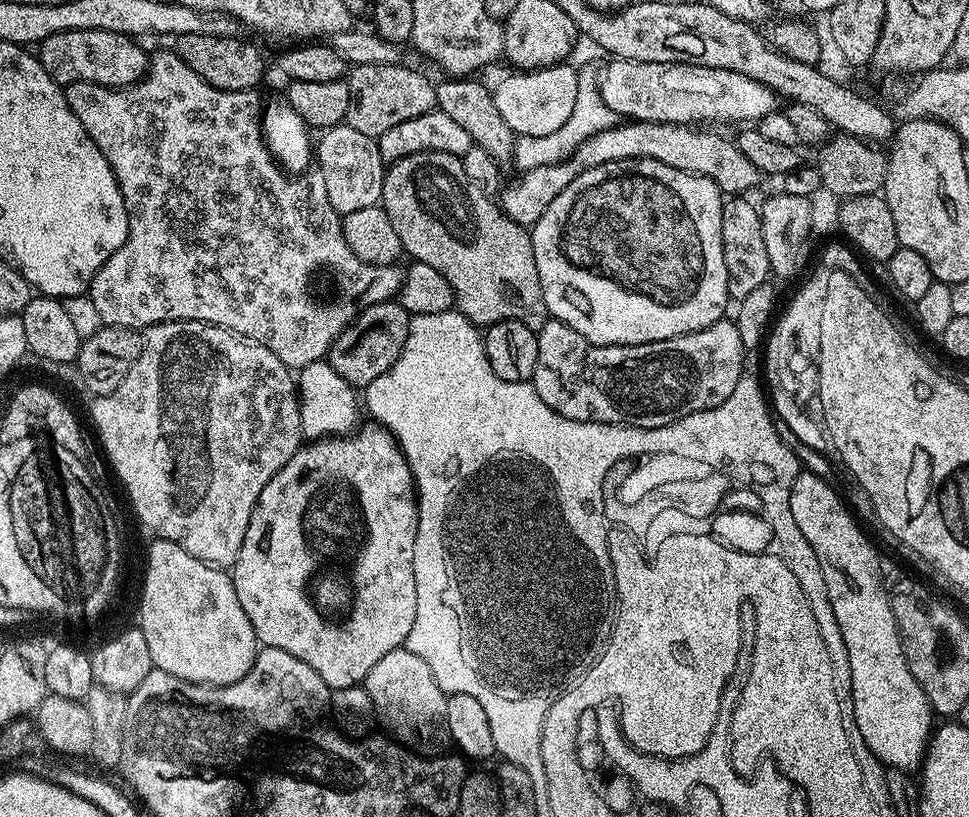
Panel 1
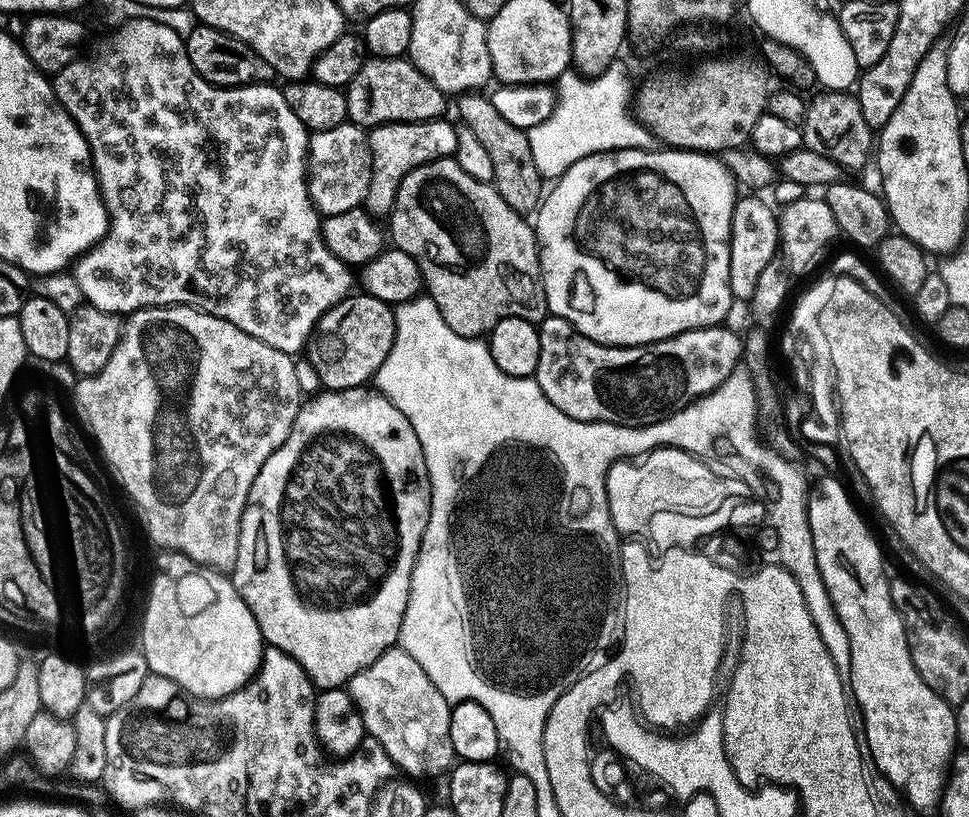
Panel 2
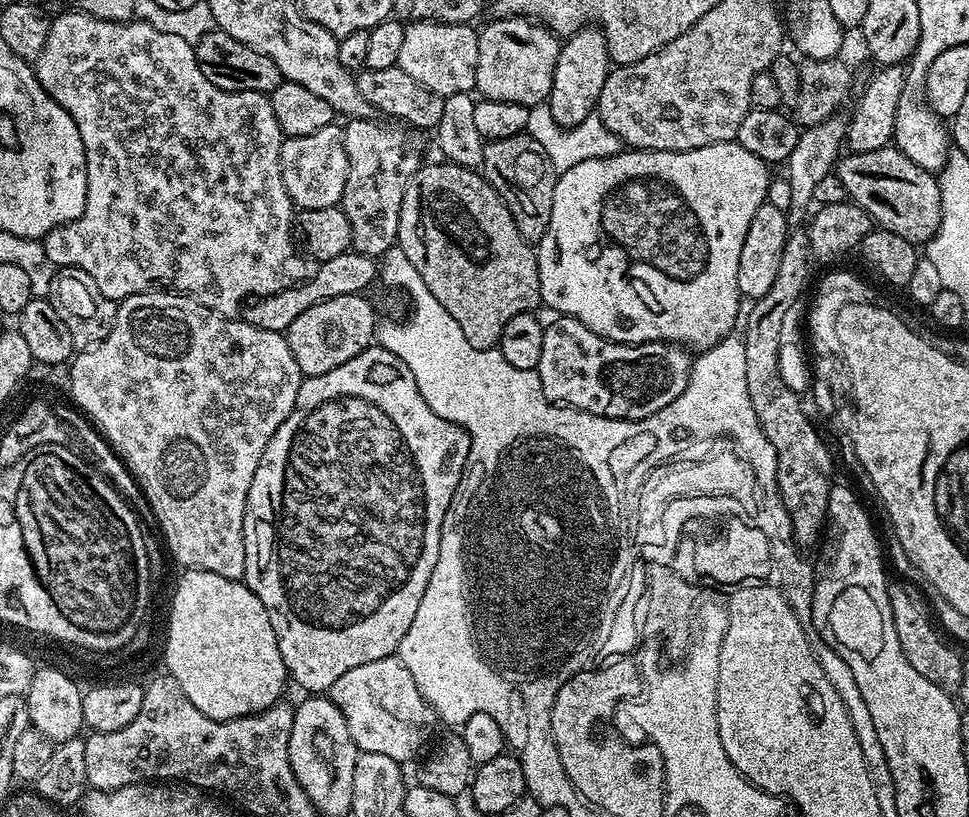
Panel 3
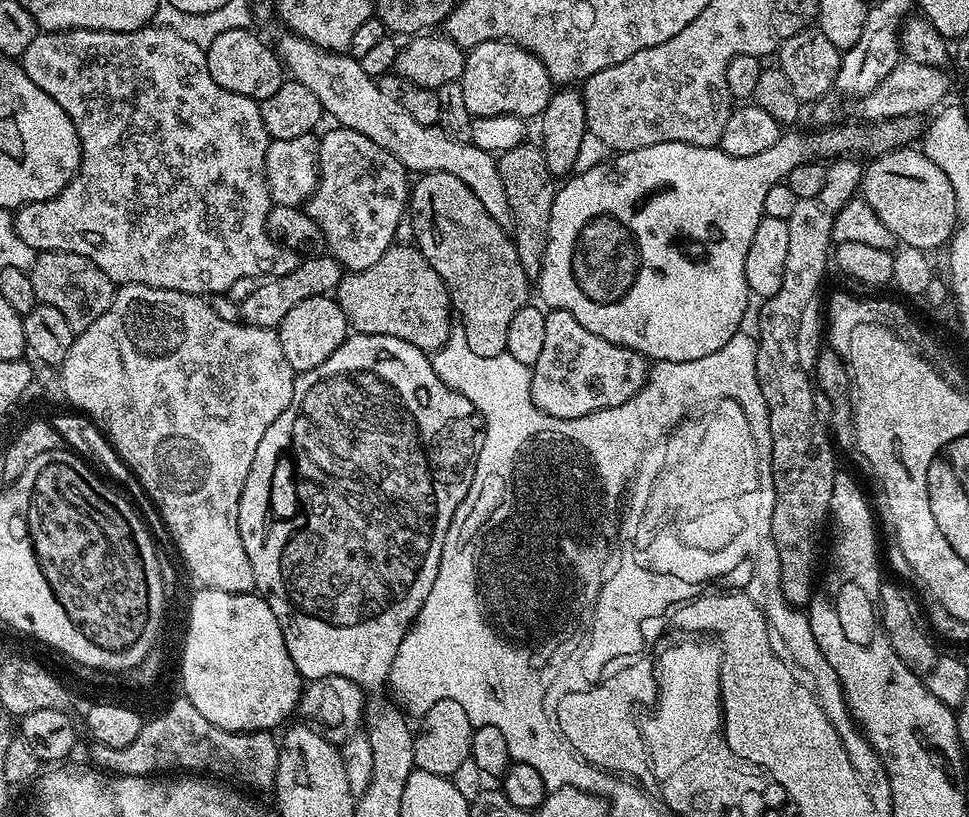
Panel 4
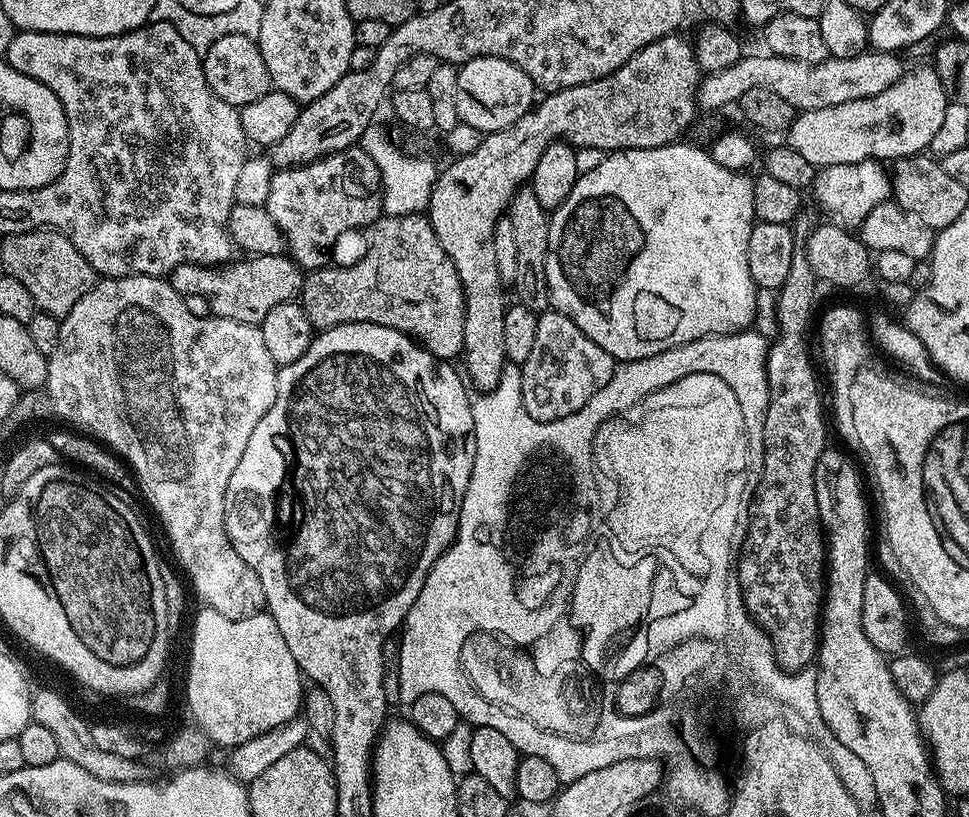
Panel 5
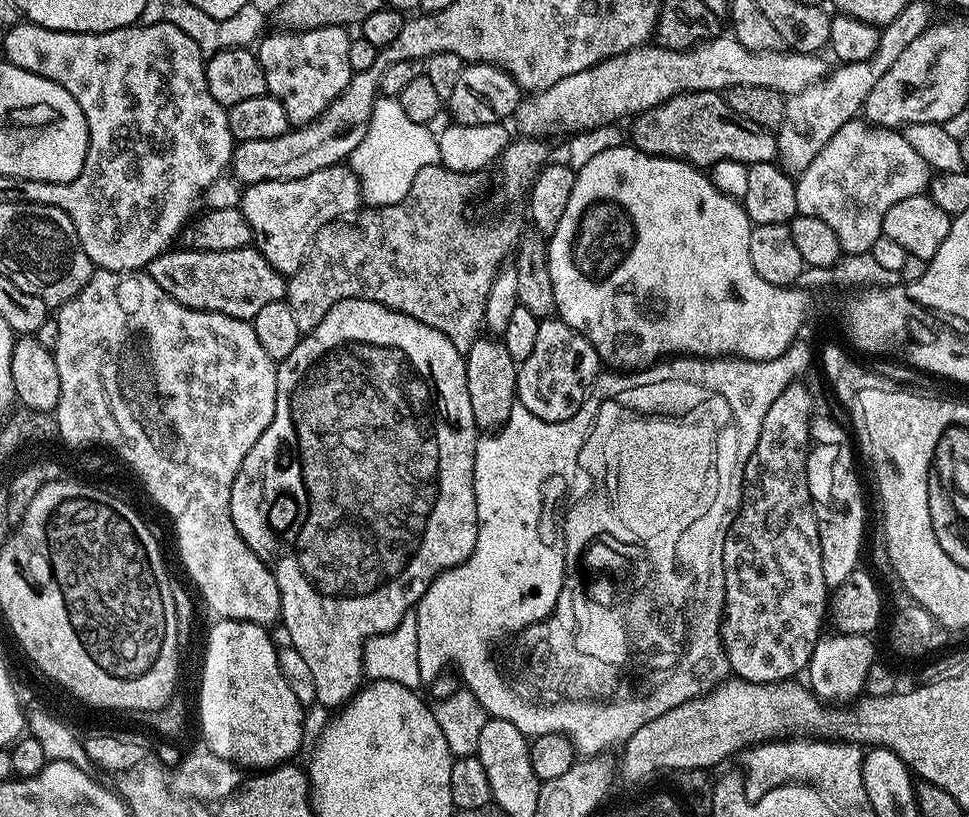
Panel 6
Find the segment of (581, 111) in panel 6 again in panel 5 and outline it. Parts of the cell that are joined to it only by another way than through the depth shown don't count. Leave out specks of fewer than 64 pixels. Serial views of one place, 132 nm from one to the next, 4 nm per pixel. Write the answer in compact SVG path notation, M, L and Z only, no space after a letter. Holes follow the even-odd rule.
M869 50L858 54L858 58L829 58L820 64L807 64L792 58L782 58L771 54L763 55L748 56L748 54L744 54L741 55L738 62L734 62L734 66L721 72L707 73L700 82L699 107L701 109L724 108L727 104L735 105L742 98L742 94L746 94L746 90L772 88L774 94L786 98L786 102L790 102L790 106L794 106L800 112L822 110L823 108L833 108L842 102L854 102L856 98L874 98L878 94L882 94L882 90L890 90L890 86L894 86L894 82L898 82L898 78L906 71L906 65L900 61L901 57L895 52Z

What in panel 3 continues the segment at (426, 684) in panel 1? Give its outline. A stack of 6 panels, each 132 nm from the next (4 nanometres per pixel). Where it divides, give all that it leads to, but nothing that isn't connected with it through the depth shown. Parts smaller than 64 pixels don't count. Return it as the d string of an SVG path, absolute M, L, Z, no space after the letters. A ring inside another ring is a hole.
M393 654L386 658L378 658L378 662L366 662L362 666L354 666L354 670L346 670L338 682L326 693L329 700L333 700L342 710L346 722L350 726L350 734L356 740L356 747L360 752L374 751L386 754L399 762L412 760L428 744L428 739L436 732L438 717L436 711L426 702L426 698L418 690L414 682L414 674L406 670L399 655Z

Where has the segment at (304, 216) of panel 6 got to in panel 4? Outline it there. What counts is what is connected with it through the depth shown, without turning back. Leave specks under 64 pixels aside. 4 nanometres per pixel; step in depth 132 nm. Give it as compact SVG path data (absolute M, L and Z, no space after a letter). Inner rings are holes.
M332 126L324 137L319 137L318 143L319 184L306 201L307 214L317 224L323 247L328 247L325 248L327 255L348 272L364 272L374 266L374 262L378 262L388 248L393 247L395 230L406 216L410 173L402 166L402 162L398 162L398 158L394 158L394 154L370 142L366 134L358 134L349 128Z

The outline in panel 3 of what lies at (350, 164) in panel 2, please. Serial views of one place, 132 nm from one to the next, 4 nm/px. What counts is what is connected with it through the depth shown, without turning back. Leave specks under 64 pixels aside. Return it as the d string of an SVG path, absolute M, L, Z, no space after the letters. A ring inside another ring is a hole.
M333 122L315 134L285 137L280 165L287 193L297 209L338 206L343 201L346 178L349 176L343 127Z

